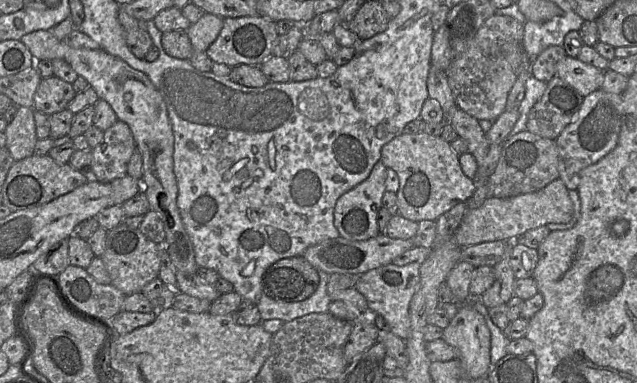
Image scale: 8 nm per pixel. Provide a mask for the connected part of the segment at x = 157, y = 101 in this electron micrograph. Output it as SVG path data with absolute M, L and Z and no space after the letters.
M37 30L24 35L21 41L28 47L35 60L61 59L70 64L73 70L85 78L89 85L96 91L100 99L105 100L115 111L119 121L126 123L134 137L137 149L141 153L143 160L142 184L149 201L149 208L155 211L164 223L165 245L168 255L174 268L184 274L196 274L198 265L195 260L193 244L183 225L181 215L177 205L178 184L174 174L174 134L167 107L161 93L153 85L151 80L144 73L133 69L123 60L110 55L103 49L74 48L66 40L58 40L49 30Z

